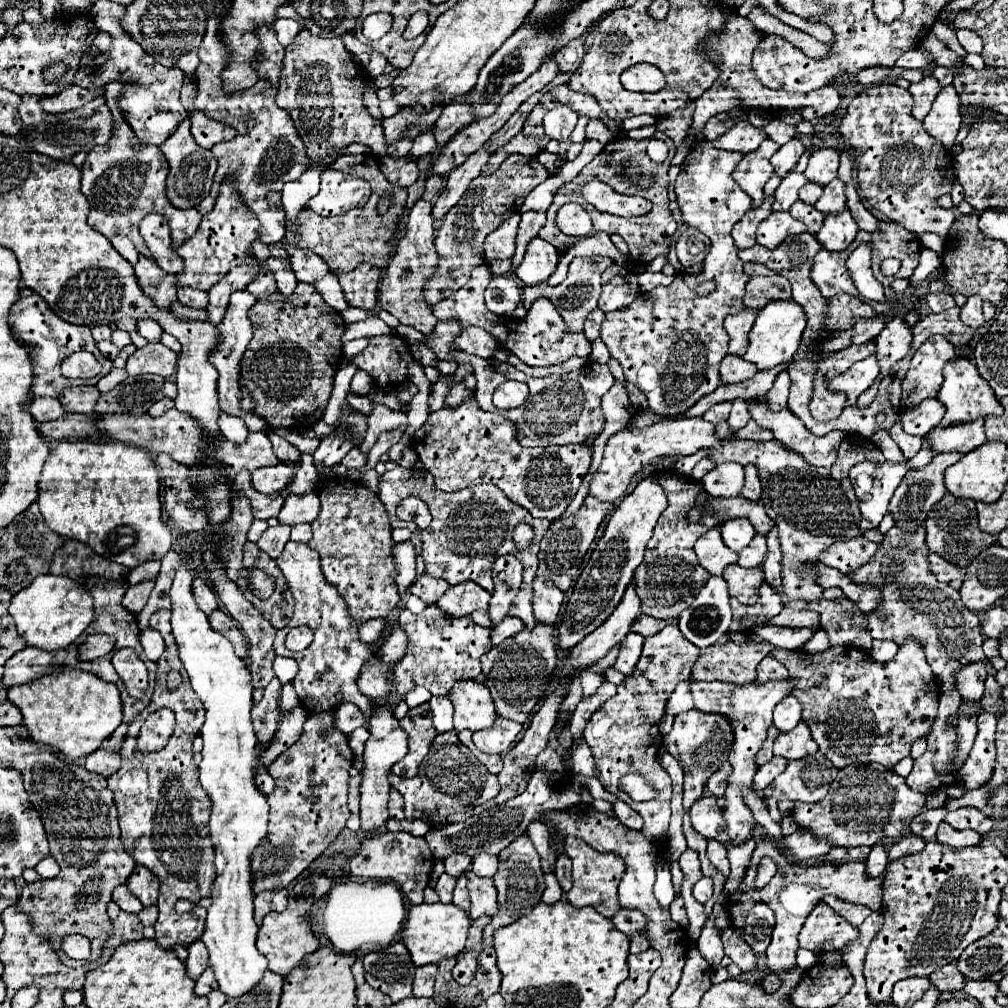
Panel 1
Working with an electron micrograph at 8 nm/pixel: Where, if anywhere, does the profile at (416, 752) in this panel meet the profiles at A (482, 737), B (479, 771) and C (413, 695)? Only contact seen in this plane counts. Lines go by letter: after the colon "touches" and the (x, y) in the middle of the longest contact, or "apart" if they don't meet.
A: apart
B: touches (419, 765)
C: touches (419, 704)

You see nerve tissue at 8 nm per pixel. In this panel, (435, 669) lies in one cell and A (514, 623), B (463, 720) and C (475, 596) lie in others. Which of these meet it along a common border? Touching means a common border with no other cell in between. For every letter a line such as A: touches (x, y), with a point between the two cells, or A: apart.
A: touches (490, 637)
B: touches (459, 679)
C: touches (450, 616)

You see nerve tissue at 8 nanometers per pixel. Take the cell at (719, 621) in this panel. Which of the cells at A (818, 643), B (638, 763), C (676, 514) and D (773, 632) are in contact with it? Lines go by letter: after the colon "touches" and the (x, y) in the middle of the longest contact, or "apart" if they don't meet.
A: apart
B: touches (687, 638)
C: touches (694, 596)
D: apart

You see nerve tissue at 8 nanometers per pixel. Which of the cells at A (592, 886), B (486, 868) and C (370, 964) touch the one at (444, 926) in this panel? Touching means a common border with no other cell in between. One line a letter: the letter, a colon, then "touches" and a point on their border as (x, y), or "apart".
A: apart
B: apart
C: touches (408, 951)

